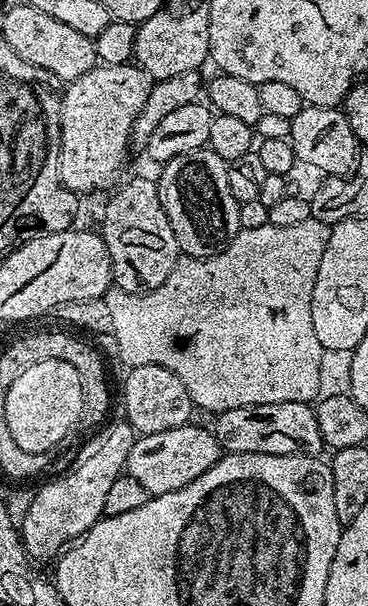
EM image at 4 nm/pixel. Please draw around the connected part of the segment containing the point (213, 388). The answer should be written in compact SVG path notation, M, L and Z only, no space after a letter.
M317 217L301 221L301 225L285 225L284 227L265 226L261 229L241 229L228 241L223 250L208 259L180 258L173 273L165 281L165 285L157 285L157 289L144 291L142 295L130 295L128 291L112 286L105 296L113 319L111 335L115 339L115 347L119 350L119 359L124 368L137 365L161 365L169 369L185 385L192 404L196 408L204 407L210 413L218 413L225 409L241 409L249 405L273 405L285 401L311 403L320 394L319 382L323 379L323 358L325 352L321 341L317 341L317 333L313 333L313 281L317 281L317 265L321 265L321 253L325 253L325 245L329 241L331 227L322 223Z

